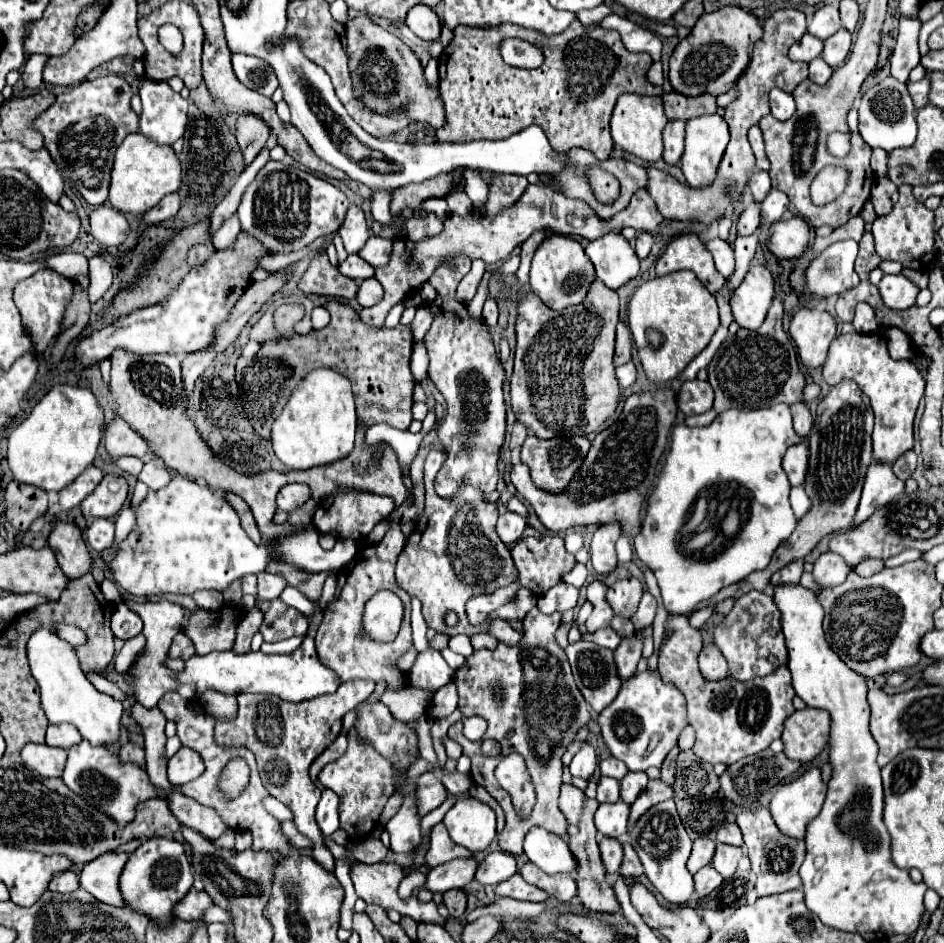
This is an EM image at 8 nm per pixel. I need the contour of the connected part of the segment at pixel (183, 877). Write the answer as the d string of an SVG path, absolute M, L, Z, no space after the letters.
M150 837L146 839L128 859L120 875L120 893L128 909L148 915L158 927L166 927L174 921L172 907L184 899L192 887L192 871L186 859L182 843L170 837Z

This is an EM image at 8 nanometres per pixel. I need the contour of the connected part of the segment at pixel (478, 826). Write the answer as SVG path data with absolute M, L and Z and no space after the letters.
M466 795L460 797L444 817L444 825L450 839L472 853L488 849L496 837L496 815L478 799Z

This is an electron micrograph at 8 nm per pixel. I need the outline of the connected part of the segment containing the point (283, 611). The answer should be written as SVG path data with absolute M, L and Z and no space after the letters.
M278 599L260 603L258 609L264 611L260 633L266 643L276 643L288 637L304 637L308 631L308 619L298 609L288 607Z

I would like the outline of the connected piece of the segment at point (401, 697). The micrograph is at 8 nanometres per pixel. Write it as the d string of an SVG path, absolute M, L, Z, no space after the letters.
M404 687L400 691L386 691L382 695L382 703L392 711L392 715L396 715L396 719L404 723L422 717L430 705L430 699L432 693L414 687Z

